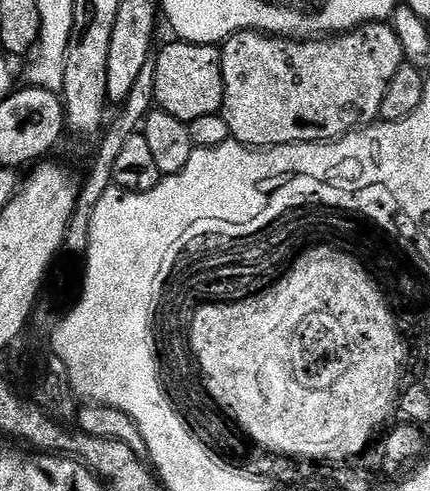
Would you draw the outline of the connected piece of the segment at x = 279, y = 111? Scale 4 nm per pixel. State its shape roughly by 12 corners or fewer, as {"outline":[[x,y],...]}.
{"outline":[[388,22],[220,44],[232,142],[331,143],[378,122]]}

